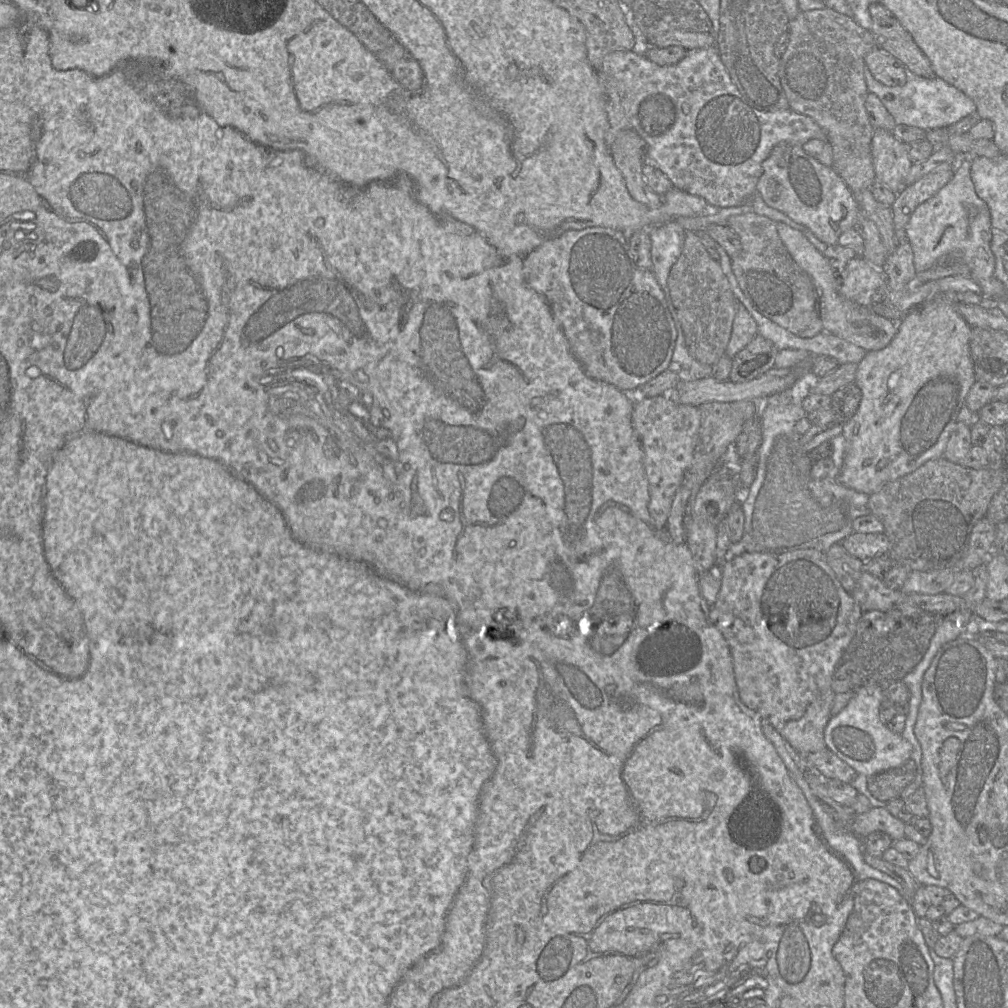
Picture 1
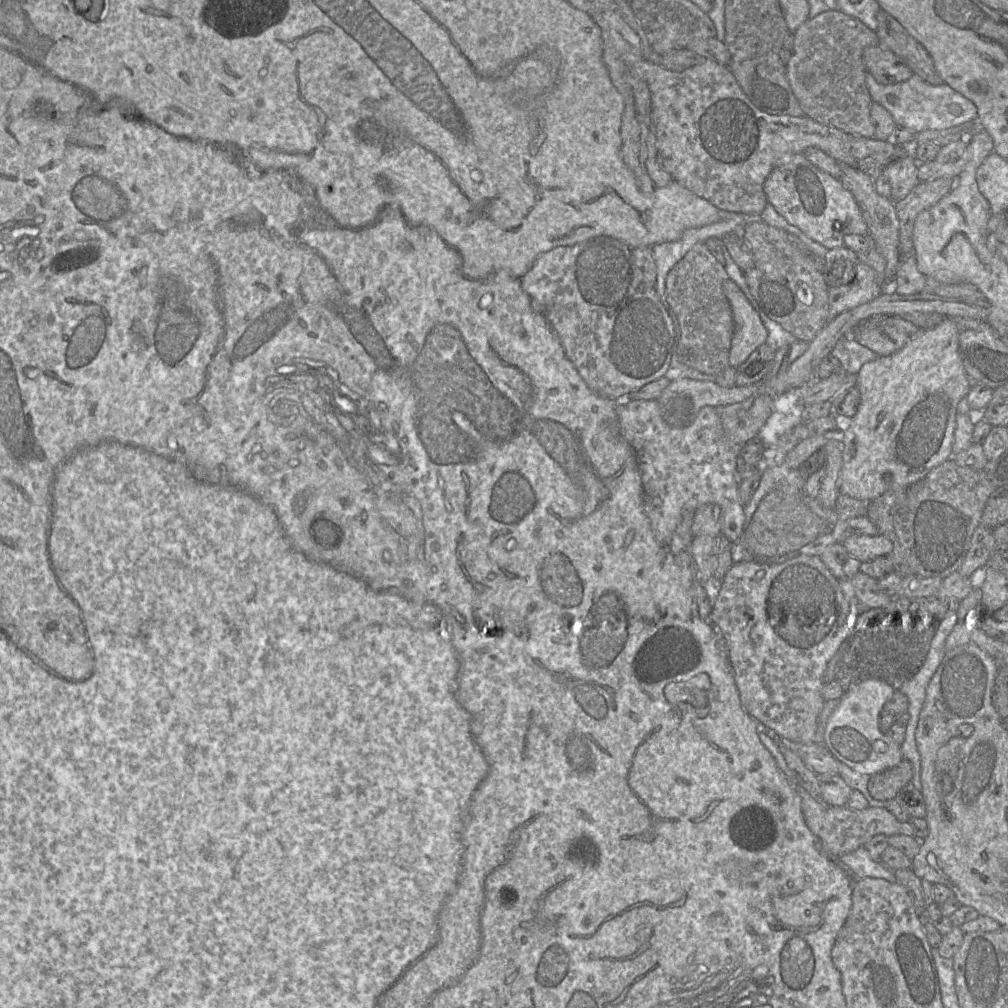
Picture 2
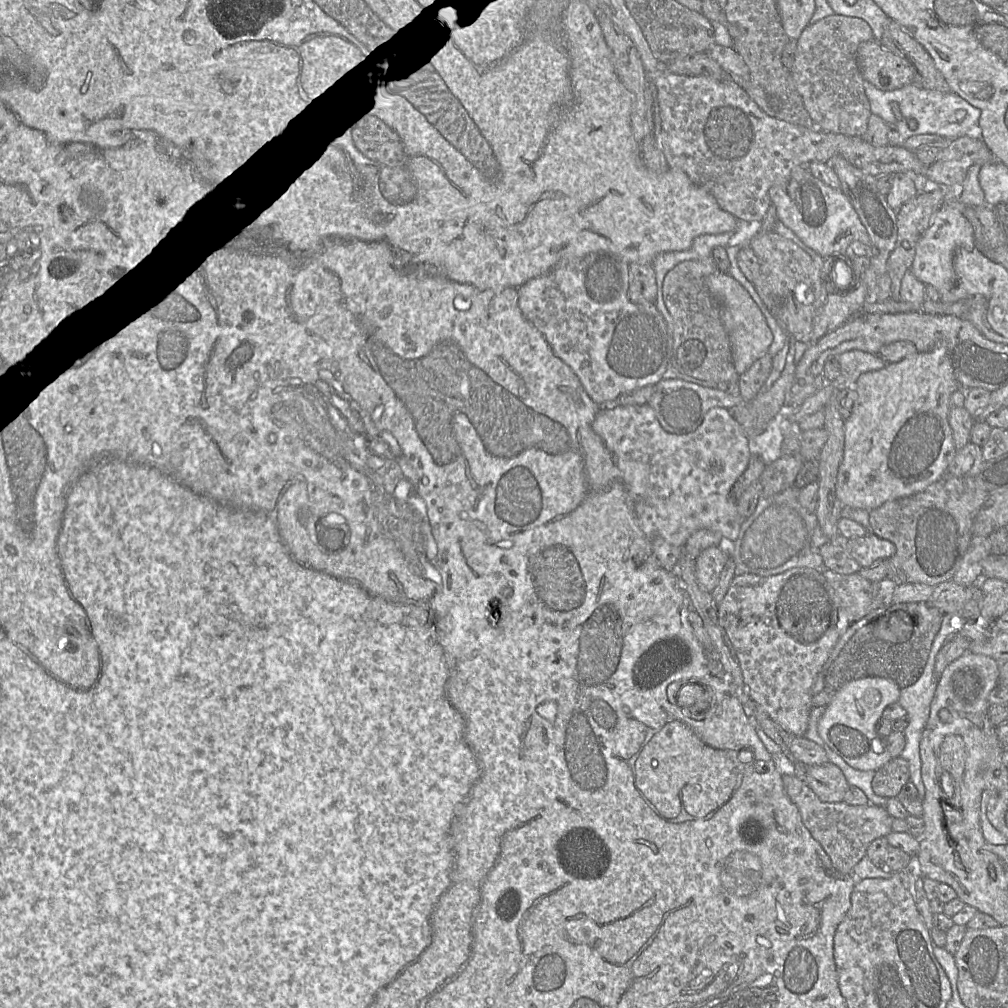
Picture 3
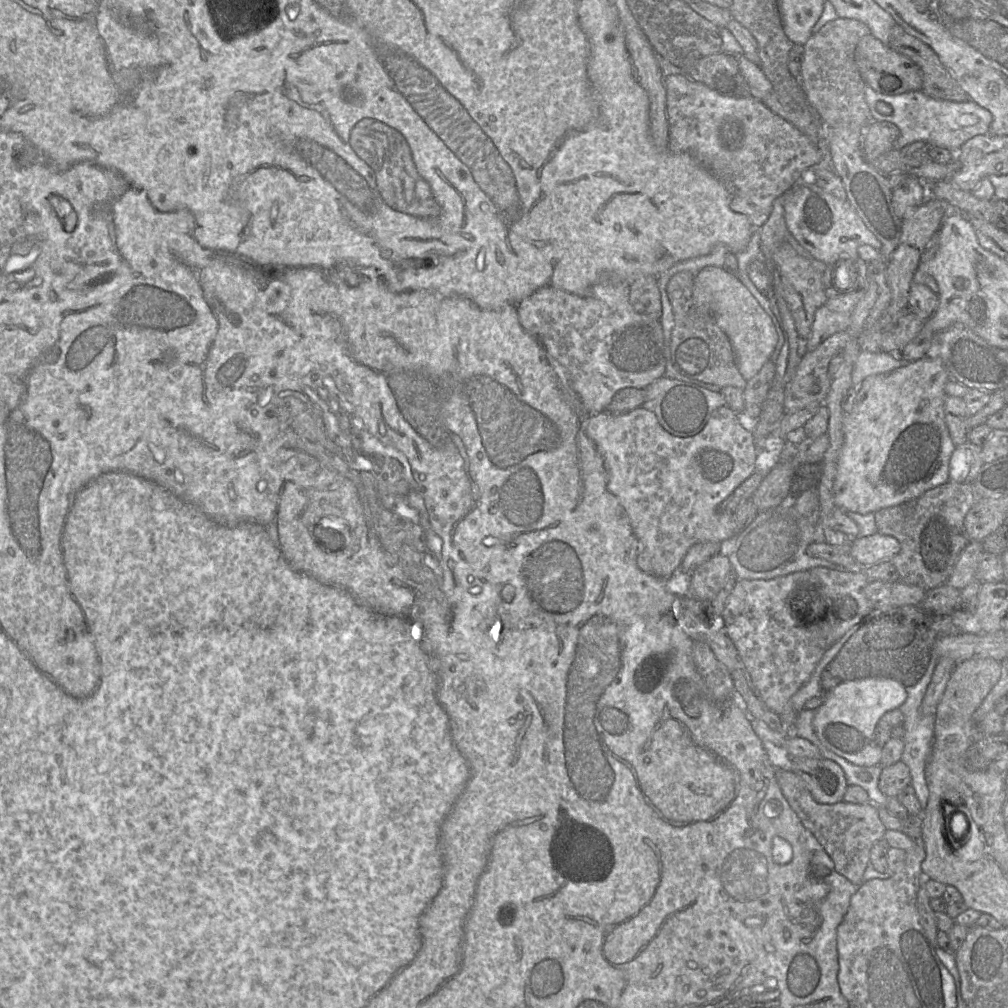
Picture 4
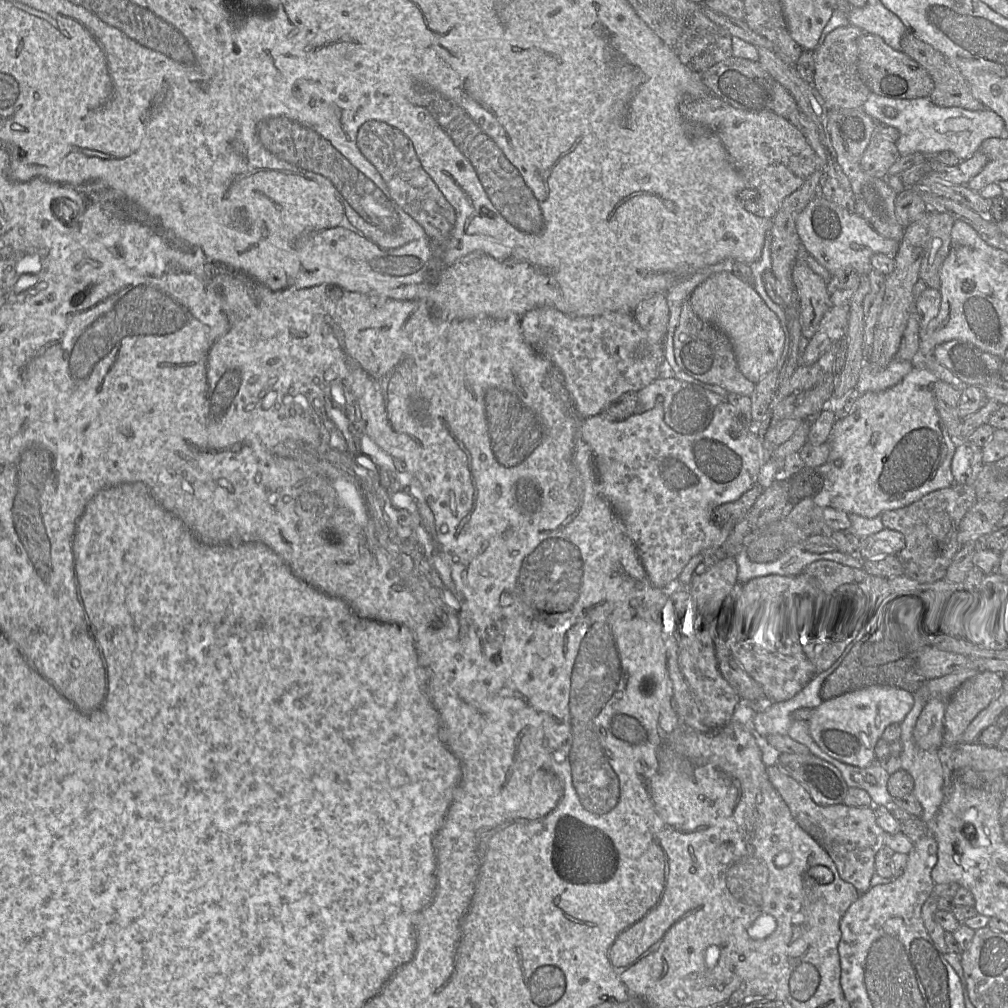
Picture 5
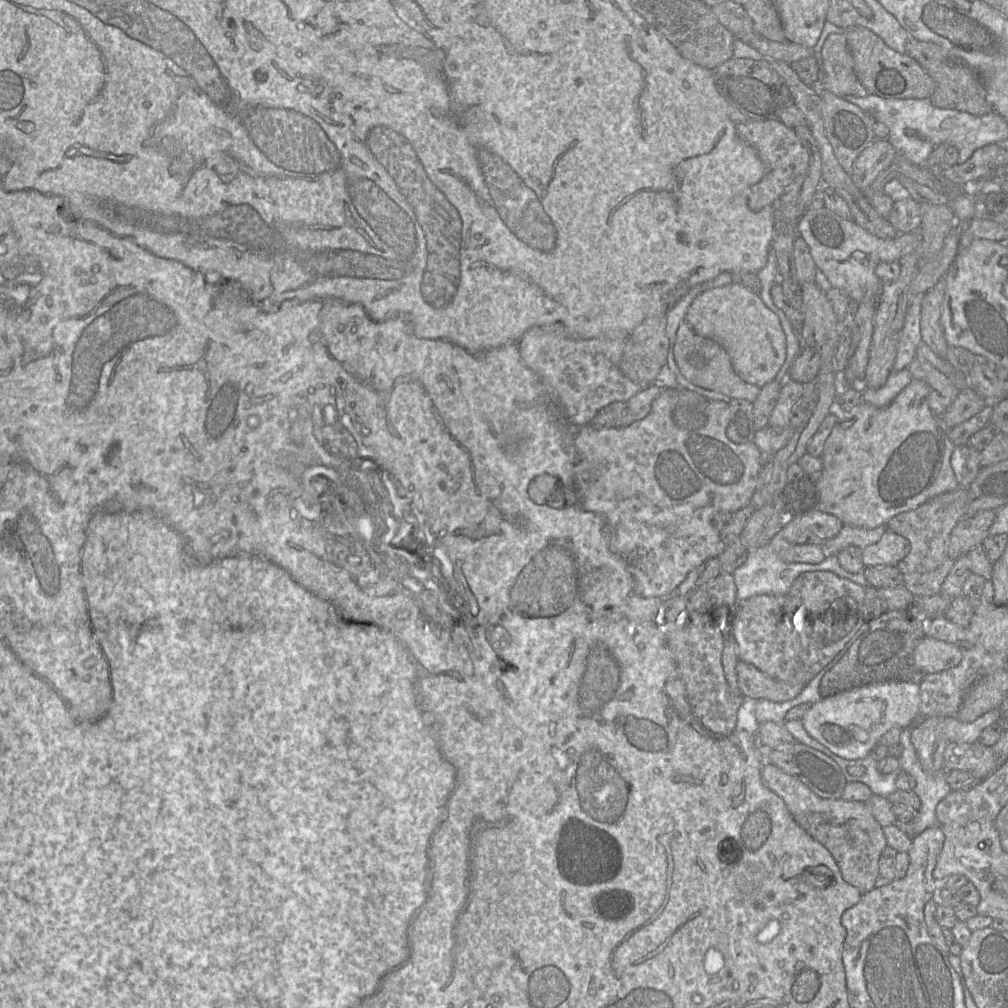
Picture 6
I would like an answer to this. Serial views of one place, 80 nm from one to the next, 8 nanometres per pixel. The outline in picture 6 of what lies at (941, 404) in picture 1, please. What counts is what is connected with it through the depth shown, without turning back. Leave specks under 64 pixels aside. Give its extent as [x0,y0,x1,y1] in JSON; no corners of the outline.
[817,379,959,529]

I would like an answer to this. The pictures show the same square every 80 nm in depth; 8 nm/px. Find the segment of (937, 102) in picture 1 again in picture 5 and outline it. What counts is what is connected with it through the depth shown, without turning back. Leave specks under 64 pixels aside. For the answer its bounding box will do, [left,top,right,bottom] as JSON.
[861,92,1006,161]

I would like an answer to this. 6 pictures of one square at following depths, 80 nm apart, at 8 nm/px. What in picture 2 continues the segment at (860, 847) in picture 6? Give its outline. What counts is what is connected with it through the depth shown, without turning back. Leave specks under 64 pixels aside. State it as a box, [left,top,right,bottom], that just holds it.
[795,786,900,857]

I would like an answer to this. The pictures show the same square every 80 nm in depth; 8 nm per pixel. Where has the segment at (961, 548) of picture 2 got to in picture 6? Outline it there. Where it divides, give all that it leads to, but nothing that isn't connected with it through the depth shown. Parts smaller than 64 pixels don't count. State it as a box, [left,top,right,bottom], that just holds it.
[886,487,969,596]

